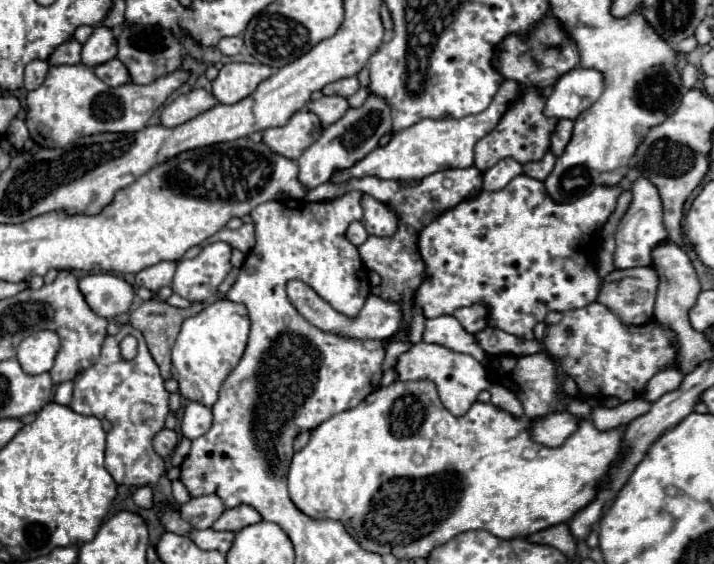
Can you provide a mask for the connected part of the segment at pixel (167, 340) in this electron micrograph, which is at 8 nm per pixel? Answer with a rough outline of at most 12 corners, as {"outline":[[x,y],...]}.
{"outline":[[151,298],[129,314],[171,378],[171,346],[203,304],[175,308]]}

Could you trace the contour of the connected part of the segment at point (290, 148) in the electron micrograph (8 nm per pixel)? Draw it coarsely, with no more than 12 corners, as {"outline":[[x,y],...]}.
{"outline":[[311,110],[263,132],[277,154],[297,160],[323,132]]}

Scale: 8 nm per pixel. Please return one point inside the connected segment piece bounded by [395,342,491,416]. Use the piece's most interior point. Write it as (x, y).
(459, 378)

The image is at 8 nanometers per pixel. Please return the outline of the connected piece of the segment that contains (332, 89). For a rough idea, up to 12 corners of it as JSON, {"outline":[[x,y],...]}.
{"outline":[[355,76],[327,84],[325,96],[351,96],[359,90]]}

